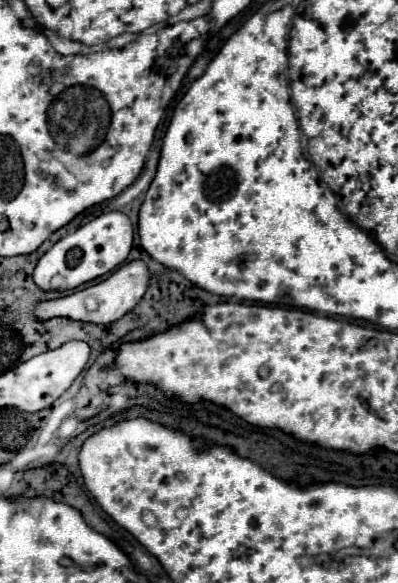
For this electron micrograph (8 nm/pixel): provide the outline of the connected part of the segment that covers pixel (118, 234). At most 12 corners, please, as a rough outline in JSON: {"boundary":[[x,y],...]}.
{"boundary":[[106,212],[36,264],[42,290],[74,290],[120,266],[132,222]]}

